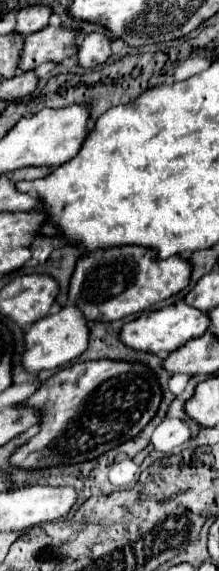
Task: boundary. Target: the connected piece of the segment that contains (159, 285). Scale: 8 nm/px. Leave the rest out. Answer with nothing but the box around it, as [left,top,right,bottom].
[68,249,192,321]

